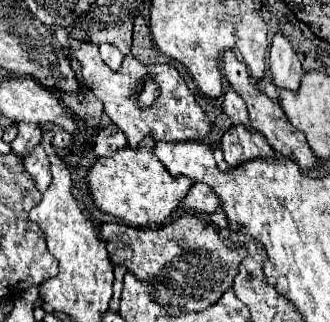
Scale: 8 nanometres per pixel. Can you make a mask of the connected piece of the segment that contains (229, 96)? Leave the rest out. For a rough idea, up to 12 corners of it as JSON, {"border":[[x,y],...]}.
{"border":[[233,90],[223,94],[223,112],[249,128],[247,106]]}

